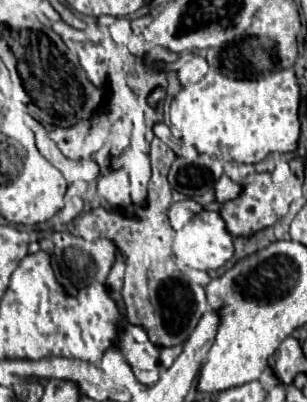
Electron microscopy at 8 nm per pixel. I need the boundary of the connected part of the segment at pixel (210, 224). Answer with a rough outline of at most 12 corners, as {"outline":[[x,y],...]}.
{"outline":[[200,211],[172,251],[190,269],[220,269],[234,243],[216,211]]}

